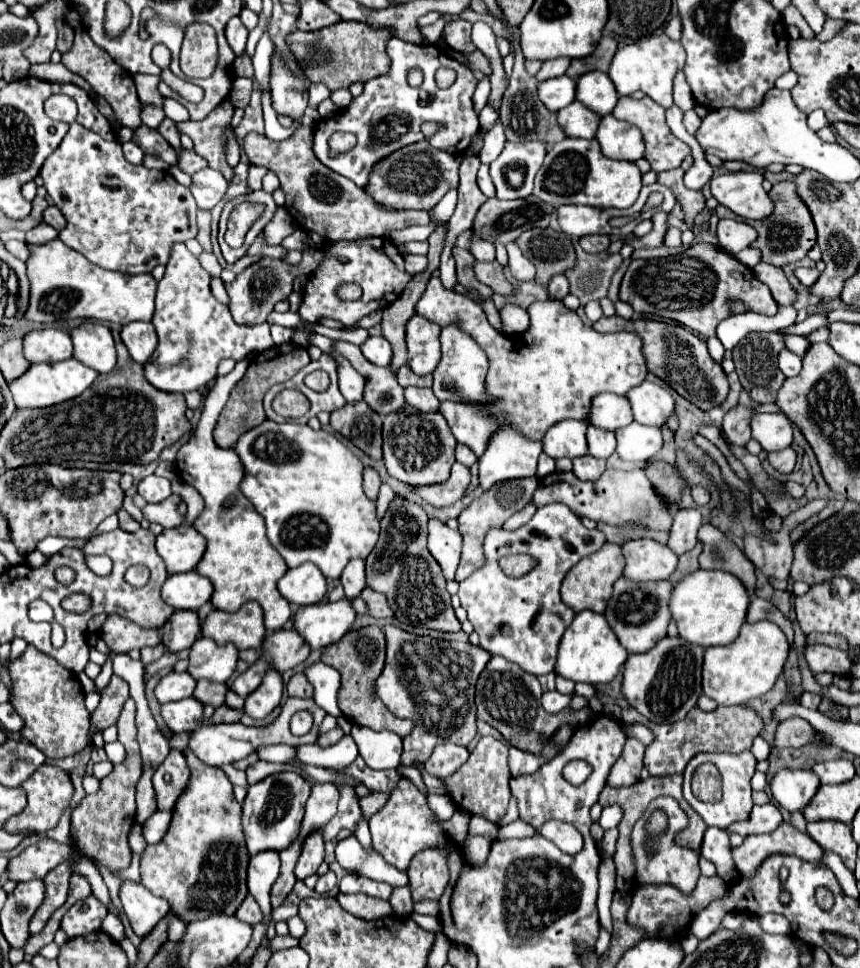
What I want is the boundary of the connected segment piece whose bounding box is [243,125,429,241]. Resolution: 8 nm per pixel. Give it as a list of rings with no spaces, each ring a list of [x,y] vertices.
[[[305,125],[297,127],[297,131],[284,141],[269,141],[265,135],[249,133],[243,143],[243,149],[249,155],[251,163],[263,165],[277,173],[287,197],[285,209],[291,213],[295,223],[299,223],[307,231],[315,231],[321,237],[333,241],[383,237],[395,229],[429,223],[427,211],[387,211],[385,207],[375,203],[353,181],[343,179],[341,175],[321,165],[321,161],[313,155],[311,143],[313,143],[313,131],[311,127]]]

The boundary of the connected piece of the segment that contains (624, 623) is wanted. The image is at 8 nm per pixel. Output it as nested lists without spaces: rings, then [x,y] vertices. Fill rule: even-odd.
[[[621,577],[613,585],[613,595],[607,603],[607,623],[615,631],[619,643],[627,649],[627,653],[645,653],[655,647],[659,639],[667,635],[667,625],[671,621],[671,613],[667,607],[673,583],[671,581],[655,581],[655,583],[635,583]]]

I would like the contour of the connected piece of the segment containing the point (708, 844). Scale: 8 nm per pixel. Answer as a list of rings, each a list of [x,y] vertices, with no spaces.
[[[707,827],[703,843],[701,843],[701,855],[715,863],[717,875],[723,877],[733,867],[733,859],[729,853],[729,837],[719,827]]]

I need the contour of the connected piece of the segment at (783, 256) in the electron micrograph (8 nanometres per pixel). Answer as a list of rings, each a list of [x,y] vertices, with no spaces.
[[[793,181],[775,183],[769,191],[769,197],[775,205],[773,213],[761,221],[747,221],[751,227],[757,229],[757,239],[751,245],[761,251],[761,255],[763,255],[761,259],[765,263],[771,263],[775,267],[783,267],[787,263],[797,263],[817,243],[817,231],[815,231],[815,223],[811,219],[811,213],[807,211],[807,205],[799,199]]]

